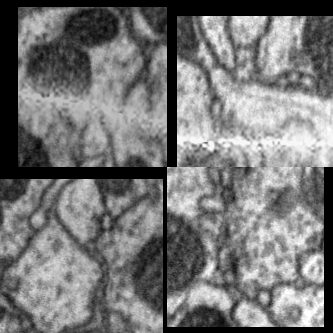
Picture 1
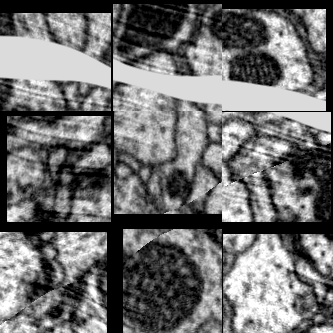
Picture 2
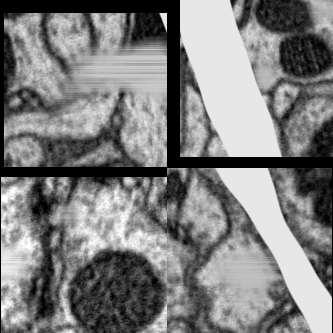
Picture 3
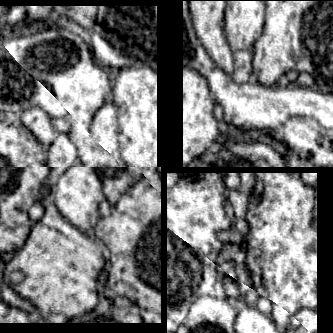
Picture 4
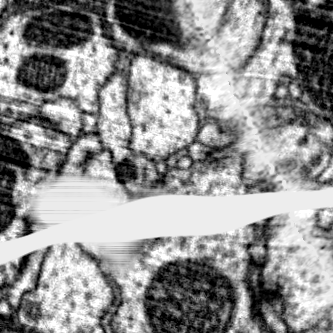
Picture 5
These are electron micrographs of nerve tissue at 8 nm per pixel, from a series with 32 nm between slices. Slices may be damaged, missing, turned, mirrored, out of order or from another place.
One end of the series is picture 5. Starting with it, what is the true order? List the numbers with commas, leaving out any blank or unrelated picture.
5, 2, 3, 4, 1

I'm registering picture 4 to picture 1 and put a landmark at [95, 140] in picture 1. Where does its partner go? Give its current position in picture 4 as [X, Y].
[63, 153]

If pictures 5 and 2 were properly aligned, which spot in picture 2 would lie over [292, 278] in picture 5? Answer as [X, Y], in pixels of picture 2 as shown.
[15, 279]

